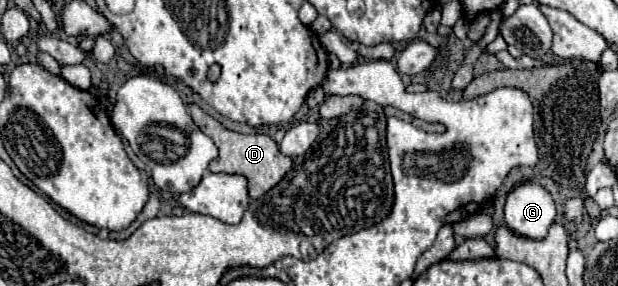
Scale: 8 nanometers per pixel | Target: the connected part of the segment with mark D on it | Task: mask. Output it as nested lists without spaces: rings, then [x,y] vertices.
[[[189,106],[189,114],[193,122],[215,142],[219,148],[219,156],[211,162],[209,170],[211,172],[227,172],[227,174],[243,174],[247,178],[247,188],[249,188],[249,198],[257,200],[263,196],[267,190],[271,190],[285,174],[291,170],[291,158],[283,156],[279,152],[279,146],[273,142],[271,136],[267,134],[237,134],[227,128],[223,128],[215,118],[205,114],[199,106]]]

